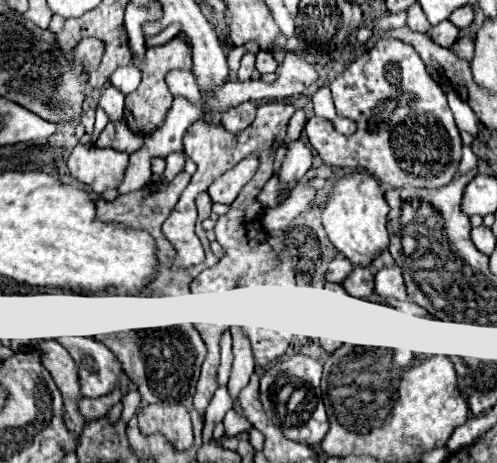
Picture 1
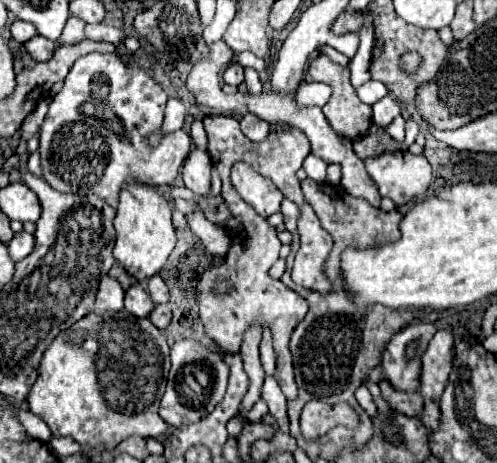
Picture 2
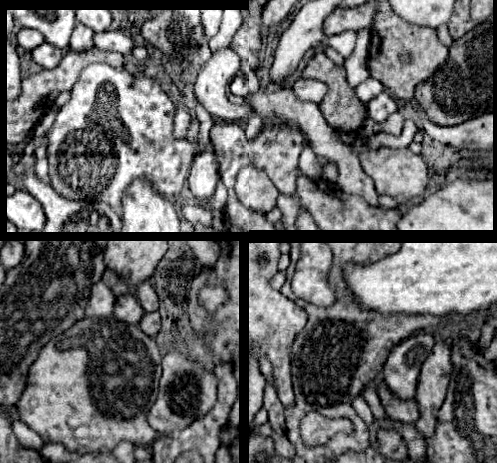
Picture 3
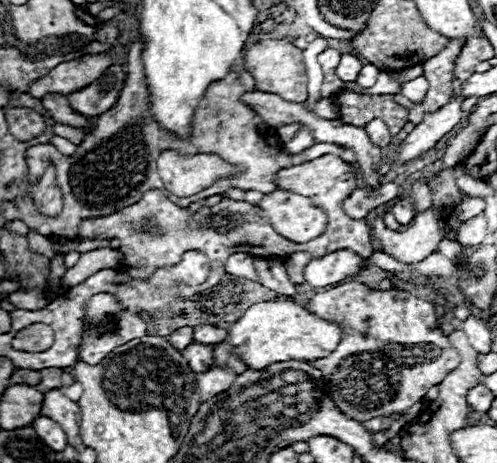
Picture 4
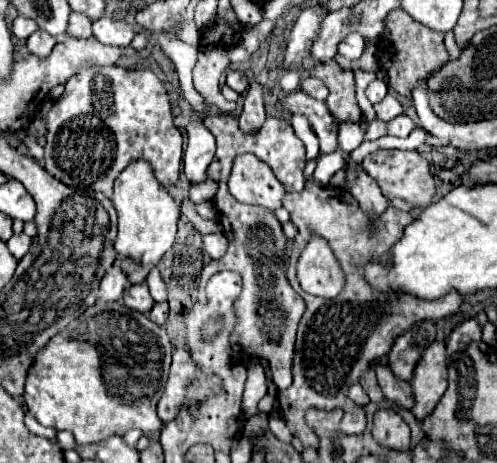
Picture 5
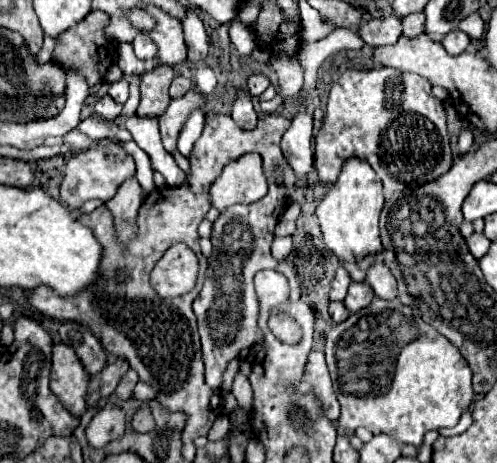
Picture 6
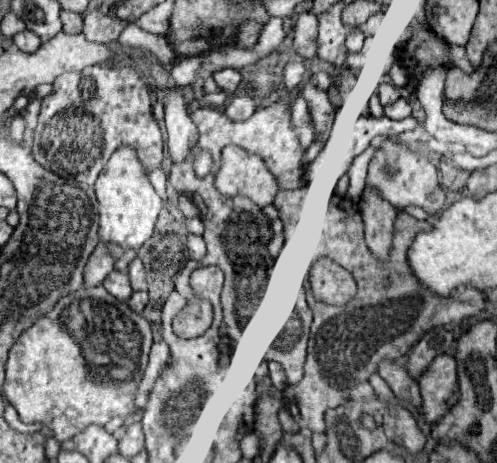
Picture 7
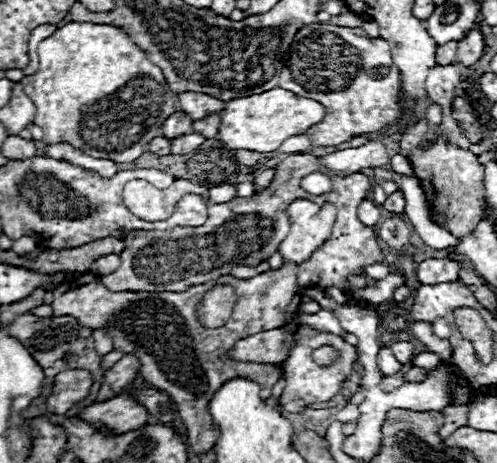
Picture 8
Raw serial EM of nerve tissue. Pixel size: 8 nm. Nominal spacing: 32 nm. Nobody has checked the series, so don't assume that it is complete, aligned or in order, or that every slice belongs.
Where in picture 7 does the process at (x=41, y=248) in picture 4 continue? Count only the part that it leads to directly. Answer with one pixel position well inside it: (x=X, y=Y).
(x=288, y=423)

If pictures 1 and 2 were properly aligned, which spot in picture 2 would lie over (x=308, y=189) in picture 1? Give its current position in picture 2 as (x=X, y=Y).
(x=187, y=210)

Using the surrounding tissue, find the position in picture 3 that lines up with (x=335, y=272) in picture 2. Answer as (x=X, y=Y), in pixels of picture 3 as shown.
(x=334, y=283)

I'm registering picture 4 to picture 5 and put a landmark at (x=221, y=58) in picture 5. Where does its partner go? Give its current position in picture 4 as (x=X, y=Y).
(x=425, y=223)

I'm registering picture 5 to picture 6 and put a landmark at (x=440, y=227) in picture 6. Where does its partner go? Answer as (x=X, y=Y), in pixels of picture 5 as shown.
(x=56, y=227)

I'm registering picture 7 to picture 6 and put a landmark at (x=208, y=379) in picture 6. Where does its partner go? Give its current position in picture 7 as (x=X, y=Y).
(x=298, y=377)

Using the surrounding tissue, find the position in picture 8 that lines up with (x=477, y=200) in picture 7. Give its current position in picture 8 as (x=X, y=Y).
(x=294, y=443)

